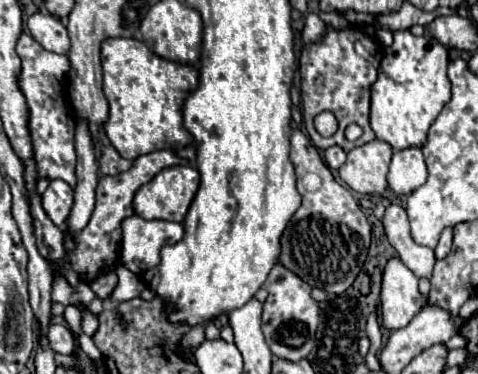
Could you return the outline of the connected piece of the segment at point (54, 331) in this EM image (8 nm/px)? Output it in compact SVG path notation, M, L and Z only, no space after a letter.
M51 325L49 327L49 343L53 347L55 353L61 353L61 355L71 355L75 351L75 337L73 333L63 327L63 325Z

